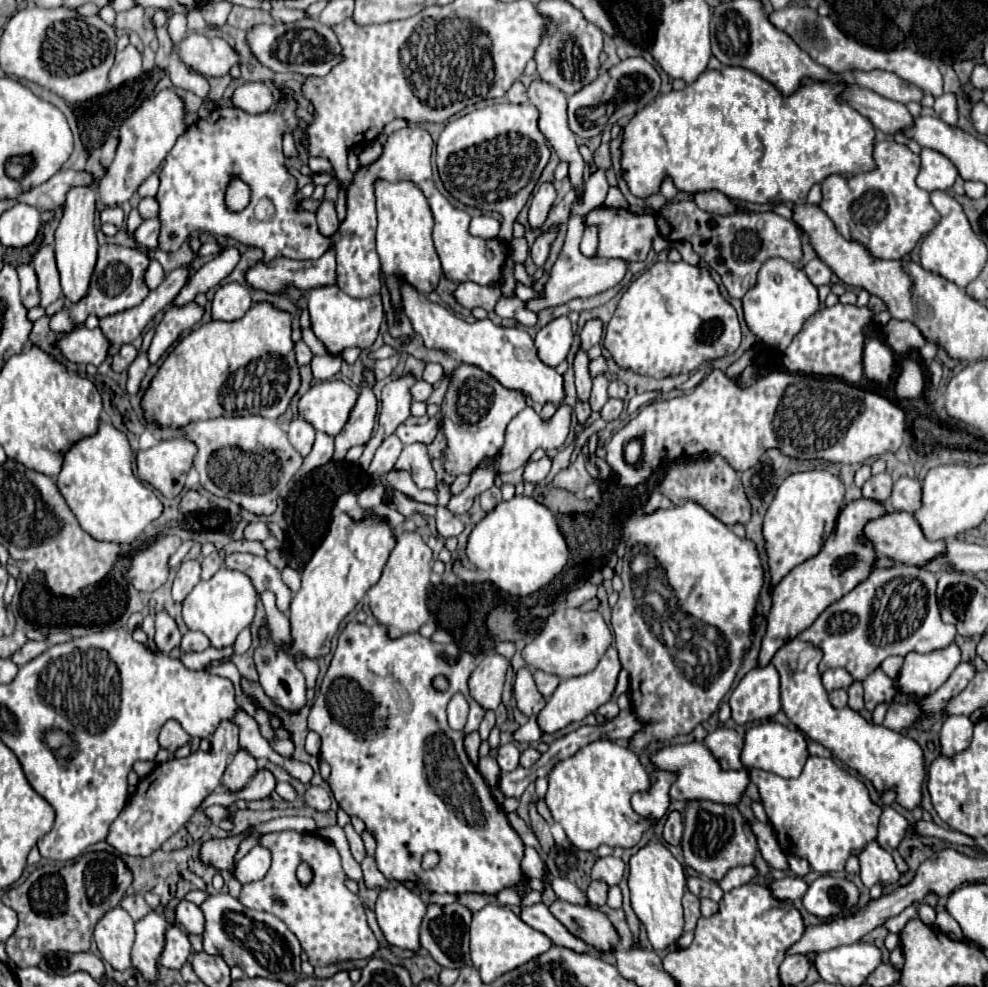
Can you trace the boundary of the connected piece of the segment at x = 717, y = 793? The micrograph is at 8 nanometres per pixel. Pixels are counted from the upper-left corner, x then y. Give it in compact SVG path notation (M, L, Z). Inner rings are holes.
M690 742L690 744L676 744L676 746L666 746L656 750L652 756L652 762L662 768L662 770L670 770L676 772L678 778L670 788L670 796L674 800L712 800L712 802L720 802L720 804L738 804L744 796L746 786L750 784L750 774L748 768L740 768L740 770L722 770L718 760L714 760L712 752L700 744L700 742Z

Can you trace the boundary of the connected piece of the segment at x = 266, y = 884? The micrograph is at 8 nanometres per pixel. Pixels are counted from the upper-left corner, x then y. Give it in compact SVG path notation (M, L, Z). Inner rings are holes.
M286 830L286 832L270 832L270 834L258 836L258 846L270 848L272 866L270 866L270 872L264 876L264 880L250 882L250 884L244 884L242 886L242 892L240 892L240 898L238 900L246 908L270 912L276 918L280 918L296 934L296 938L300 940L302 950L308 954L308 960L310 960L312 966L326 966L326 964L334 964L338 960L370 958L370 956L374 956L374 952L378 950L378 940L376 940L374 932L370 930L370 926L366 922L366 912L362 908L362 902L358 900L356 894L352 894L344 886L346 874L344 874L344 870L340 866L340 854L338 854L338 850L328 840L322 840L322 836L318 836L314 832L300 834L300 832ZM302 860L308 862L312 866L312 870L314 870L314 880L306 888L300 886L298 878L296 878L296 866ZM272 898L280 898L282 904L274 904Z

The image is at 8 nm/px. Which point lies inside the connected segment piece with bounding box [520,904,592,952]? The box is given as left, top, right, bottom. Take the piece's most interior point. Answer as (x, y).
(538, 916)

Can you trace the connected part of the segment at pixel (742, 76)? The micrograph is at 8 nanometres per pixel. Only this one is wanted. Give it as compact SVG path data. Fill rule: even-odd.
M722 66L720 70L706 70L694 84L686 86L684 90L676 92L668 92L658 96L652 104L648 104L644 110L640 110L630 124L624 128L624 144L622 144L622 178L626 180L630 192L638 198L642 196L650 196L654 192L658 192L662 176L668 174L674 178L674 184L678 190L684 190L688 194L696 194L700 190L720 190L722 194L730 196L736 202L742 204L778 204L778 202L804 202L810 188L814 184L820 184L826 176L830 174L840 174L840 176L856 176L862 172L870 172L874 170L874 138L876 138L876 128L874 124L870 124L870 120L866 120L866 116L862 116L860 112L856 112L854 108L850 108L850 104L840 102L838 96L844 92L846 84L844 82L816 82L812 78L804 78L802 84L798 86L798 90L790 96L784 96L774 84L770 84L764 78L752 78L750 70L738 68L738 66Z

